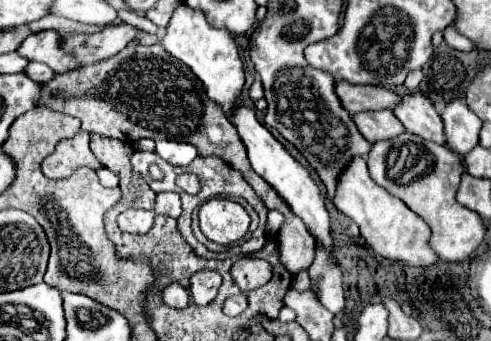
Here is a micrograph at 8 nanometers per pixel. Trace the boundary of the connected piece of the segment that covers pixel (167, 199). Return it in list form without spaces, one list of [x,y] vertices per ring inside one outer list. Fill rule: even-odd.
[[[162,193],[162,209],[166,209],[166,215],[178,217],[180,215],[180,197],[176,193]]]

